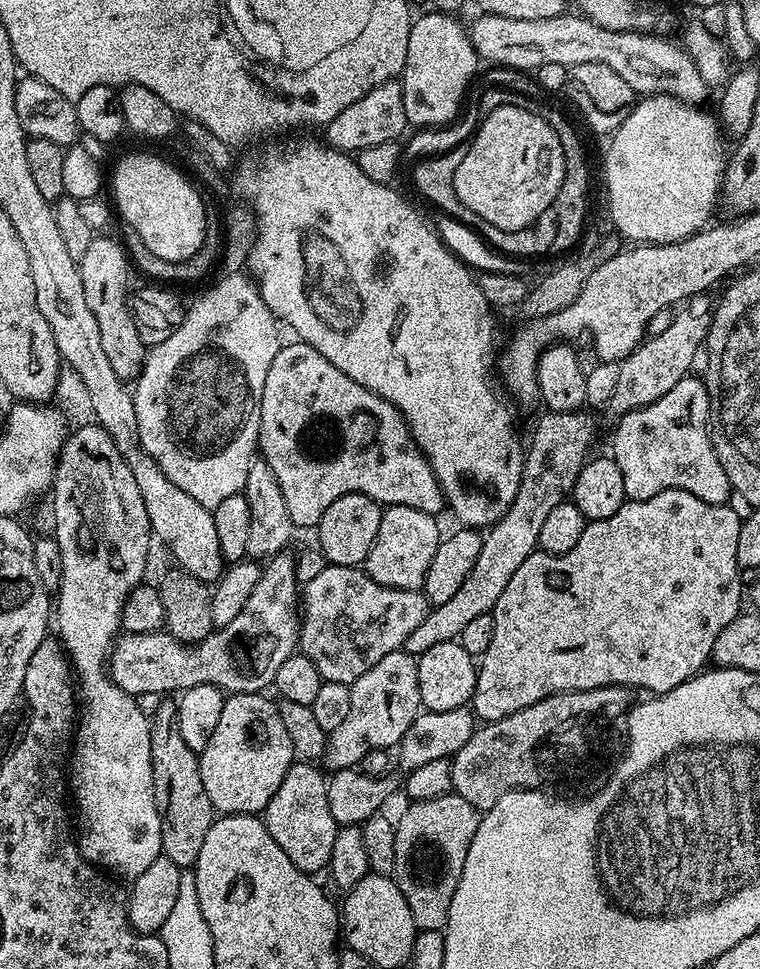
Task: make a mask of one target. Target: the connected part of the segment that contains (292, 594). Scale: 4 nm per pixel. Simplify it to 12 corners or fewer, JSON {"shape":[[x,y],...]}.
{"shape":[[296,564],[263,565],[242,614],[199,644],[117,639],[137,698],[209,684],[264,692],[298,648]]}

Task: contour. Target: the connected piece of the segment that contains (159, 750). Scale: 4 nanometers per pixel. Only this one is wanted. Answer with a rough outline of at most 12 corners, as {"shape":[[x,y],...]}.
{"shape":[[176,705],[150,716],[160,851],[193,867],[214,809]]}

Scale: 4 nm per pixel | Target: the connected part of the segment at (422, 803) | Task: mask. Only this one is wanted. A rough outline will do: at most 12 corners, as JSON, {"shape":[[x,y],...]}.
{"shape":[[455,794],[395,821],[392,876],[443,933],[482,814]]}

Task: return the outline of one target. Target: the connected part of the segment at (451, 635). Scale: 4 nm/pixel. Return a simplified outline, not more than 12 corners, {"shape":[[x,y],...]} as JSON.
{"shape":[[543,413],[511,506],[454,598],[403,651],[418,658],[491,612],[589,459],[596,420]]}

